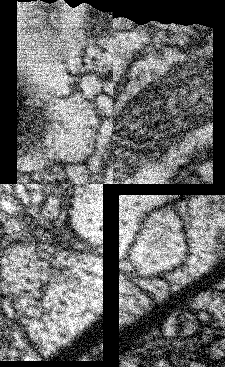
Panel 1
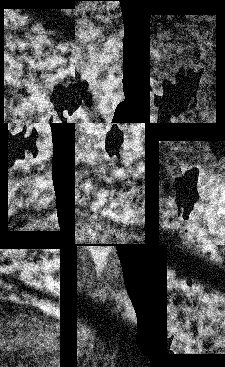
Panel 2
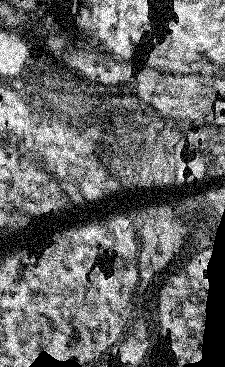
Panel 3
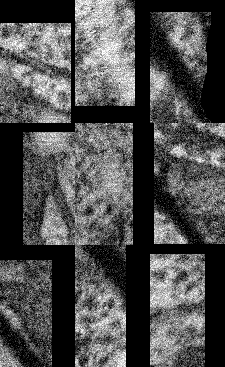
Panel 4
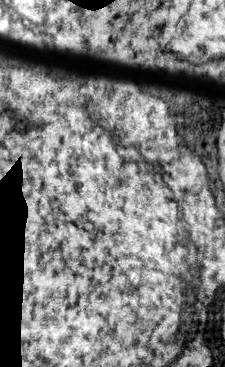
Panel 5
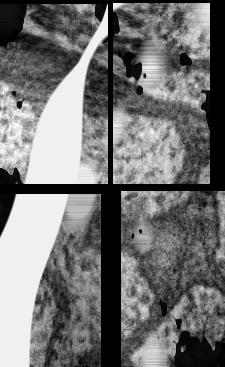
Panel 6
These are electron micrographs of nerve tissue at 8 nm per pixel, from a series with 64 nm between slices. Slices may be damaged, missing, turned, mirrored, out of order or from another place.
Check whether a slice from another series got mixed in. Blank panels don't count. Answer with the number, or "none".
1

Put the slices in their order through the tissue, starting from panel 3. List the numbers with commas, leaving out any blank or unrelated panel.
3, 5, 2, 4, 6

